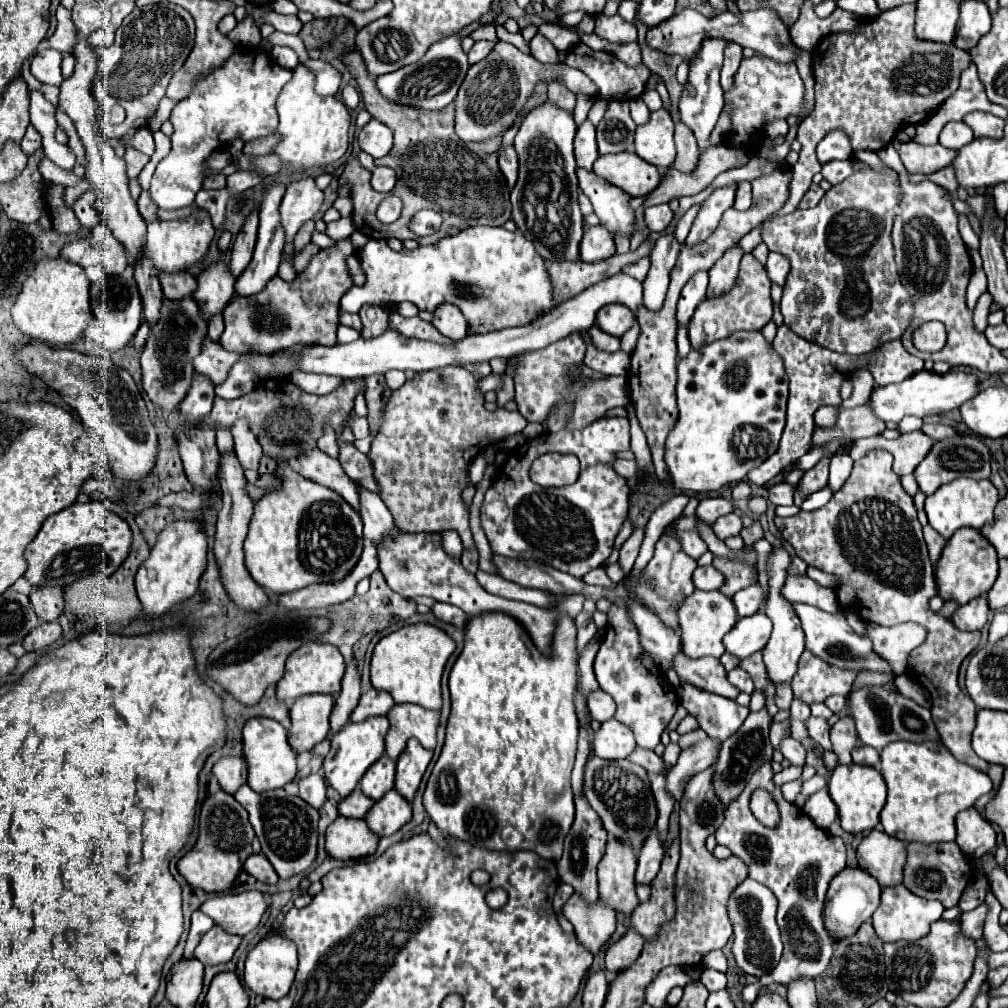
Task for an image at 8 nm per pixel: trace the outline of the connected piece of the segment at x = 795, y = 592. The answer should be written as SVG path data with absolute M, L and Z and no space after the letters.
M788 575L788 581L784 583L784 597L790 603L804 603L818 607L826 613L840 613L840 603L836 597L836 591L820 587L816 581L810 577L792 577Z

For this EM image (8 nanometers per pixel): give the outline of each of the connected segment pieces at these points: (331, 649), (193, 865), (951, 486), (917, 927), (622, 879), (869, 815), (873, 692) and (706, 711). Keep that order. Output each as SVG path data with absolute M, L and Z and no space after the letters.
M308 641L300 649L296 649L288 661L286 661L286 673L276 685L276 697L280 701L286 699L298 699L302 695L310 693L330 693L338 697L340 693L340 681L344 675L344 657L340 655L338 647L328 645L328 643L318 643L318 641Z
M218 791L202 803L198 817L198 841L192 851L188 851L176 865L178 873L194 889L204 889L206 893L228 891L238 877L242 863L252 853L254 829L248 821L246 809L228 793Z
M960 477L954 479L946 485L940 485L936 489L936 493L926 497L926 513L928 513L928 521L930 525L944 537L950 539L954 535L956 529L960 527L974 527L974 529L982 529L984 525L992 525L994 521L994 507L998 503L1000 495L996 491L996 487L988 481L988 479L968 479L968 477Z
M896 885L896 887L884 887L882 889L882 901L880 907L874 911L872 915L872 925L876 935L884 941L884 943L894 943L894 941L918 941L922 937L928 935L930 925L934 921L938 921L944 913L944 907L940 905L940 901L928 901L922 897L916 897L914 893L908 893L908 889L904 889L904 885Z
M610 839L606 853L598 865L600 897L620 913L632 913L638 905L634 891L636 861L638 857L630 845L618 839Z
M856 763L838 765L828 779L828 793L830 793L830 799L838 807L840 825L844 831L862 833L862 831L870 831L878 825L878 815L886 803L886 785L884 785L884 777L880 775L878 769L866 767L866 765L856 765Z
M878 685L862 687L862 689L856 689L856 691L850 693L850 717L854 717L854 721L856 721L858 737L866 745L870 745L878 751L892 741L910 741L910 743L934 741L934 743L942 743L928 709L920 707L918 703L914 703L912 699L908 699L904 695L896 695L896 693L886 691Z
M682 683L680 699L688 713L698 719L700 729L704 729L708 737L714 737L718 741L726 741L730 735L734 735L750 713L748 707L742 707L732 699L698 689L690 683Z

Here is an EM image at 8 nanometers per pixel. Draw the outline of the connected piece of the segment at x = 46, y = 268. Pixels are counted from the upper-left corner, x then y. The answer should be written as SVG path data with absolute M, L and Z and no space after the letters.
M42 257L32 273L28 275L28 279L22 283L22 291L18 293L14 305L12 305L12 319L16 323L16 327L32 341L40 341L40 343L48 343L52 347L60 347L60 345L68 345L74 343L88 327L90 319L92 319L92 311L90 311L90 299L88 299L88 277L84 273L84 269L76 263L70 263L66 259L58 257Z

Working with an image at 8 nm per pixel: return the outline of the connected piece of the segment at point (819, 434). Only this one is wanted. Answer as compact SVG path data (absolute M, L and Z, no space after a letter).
M866 403L862 407L856 409L844 409L840 411L838 423L832 429L822 429L816 427L814 431L814 443L812 445L822 445L826 441L832 441L836 437L846 437L846 439L862 439L862 437L872 437L872 435L880 435L886 429L884 421L880 421L872 407Z

